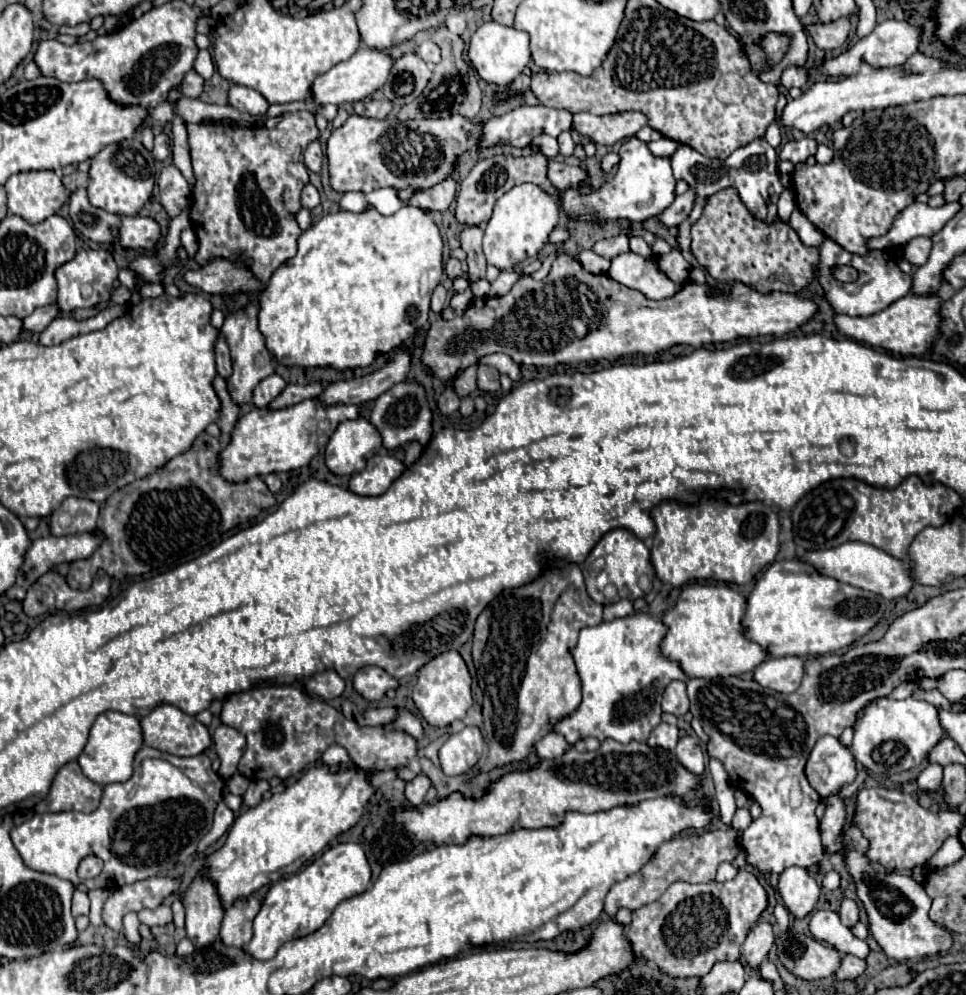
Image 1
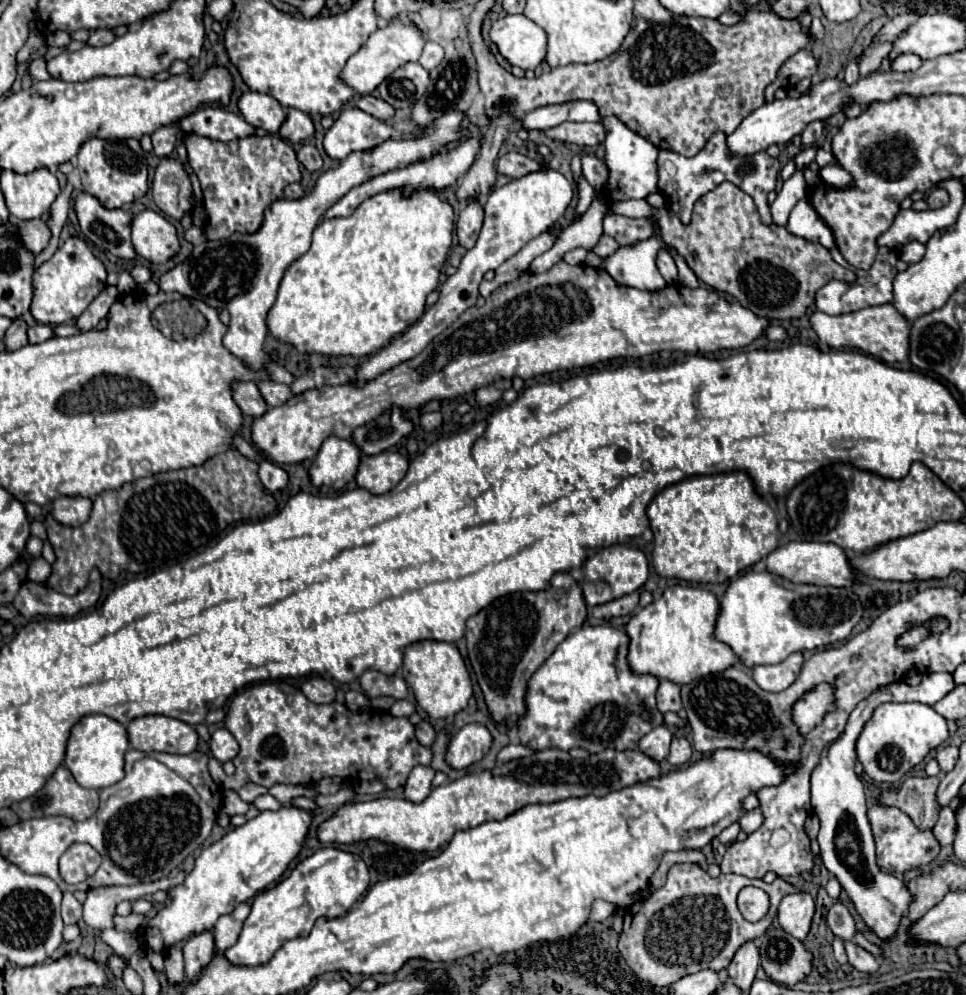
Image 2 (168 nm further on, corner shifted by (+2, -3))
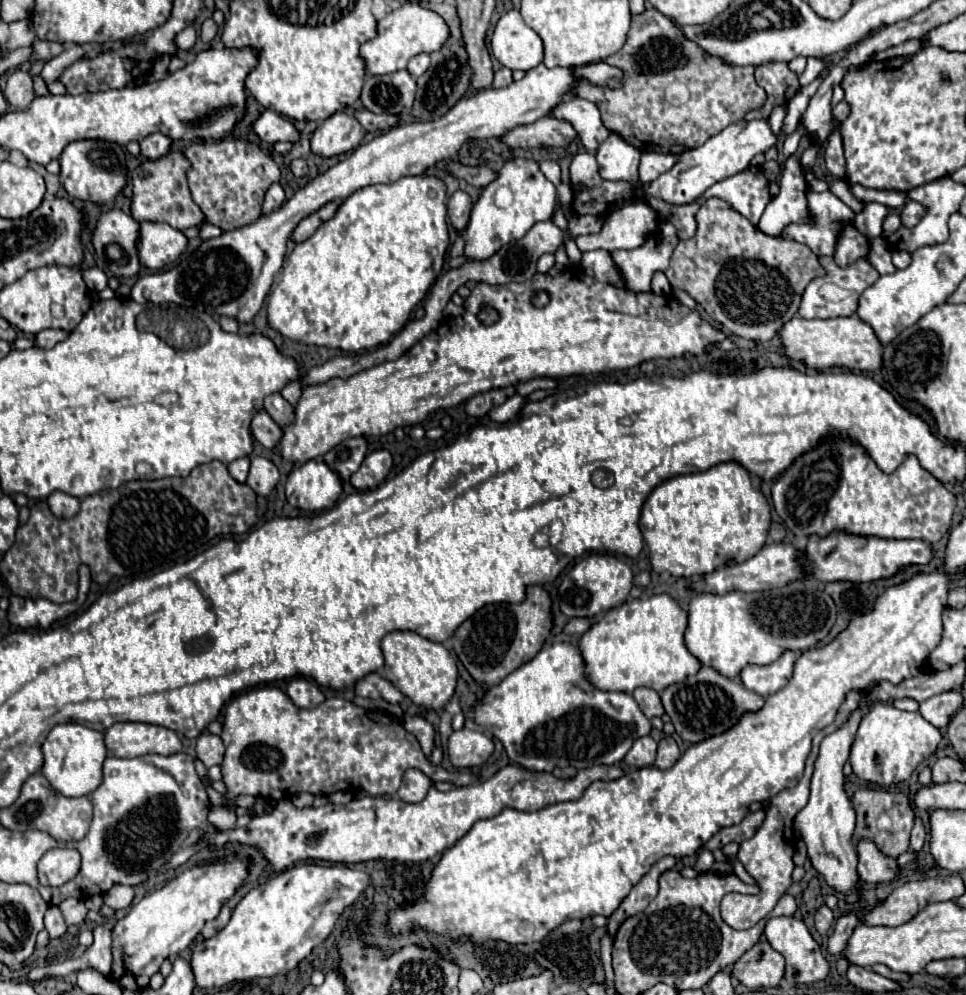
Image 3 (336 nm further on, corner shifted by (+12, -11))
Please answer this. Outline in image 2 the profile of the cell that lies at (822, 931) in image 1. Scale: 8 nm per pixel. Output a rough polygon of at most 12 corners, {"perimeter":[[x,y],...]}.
{"perimeter":[[843,940],[849,964],[859,972],[877,972],[873,954]]}

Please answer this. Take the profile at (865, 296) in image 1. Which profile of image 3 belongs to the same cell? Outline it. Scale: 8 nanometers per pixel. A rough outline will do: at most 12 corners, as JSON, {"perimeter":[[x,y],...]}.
{"perimeter":[[869,260],[837,266],[809,282],[799,318],[853,316],[879,272]]}

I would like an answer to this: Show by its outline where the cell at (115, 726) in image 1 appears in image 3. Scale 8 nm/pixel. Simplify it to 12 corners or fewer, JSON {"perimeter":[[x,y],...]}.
{"perimeter":[[57,724],[41,774],[63,796],[101,784],[101,732]]}

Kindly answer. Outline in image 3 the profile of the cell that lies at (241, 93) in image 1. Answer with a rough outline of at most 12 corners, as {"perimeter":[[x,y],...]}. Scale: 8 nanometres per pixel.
{"perimeter":[[265,110],[253,124],[269,142],[299,142],[299,130],[277,112]]}

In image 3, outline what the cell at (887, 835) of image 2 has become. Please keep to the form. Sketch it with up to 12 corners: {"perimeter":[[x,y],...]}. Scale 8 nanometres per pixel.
{"perimeter":[[857,844],[857,874],[865,884],[889,882],[899,866],[871,844]]}

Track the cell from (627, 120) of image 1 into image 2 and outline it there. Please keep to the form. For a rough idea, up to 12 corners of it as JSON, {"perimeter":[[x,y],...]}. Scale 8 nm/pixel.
{"perimeter":[[565,122],[547,136],[565,144],[599,146],[607,130],[599,122]]}

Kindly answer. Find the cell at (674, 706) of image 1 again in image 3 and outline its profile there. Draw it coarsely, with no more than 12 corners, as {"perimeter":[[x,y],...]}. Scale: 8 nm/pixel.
{"perimeter":[[637,688],[635,702],[647,718],[663,716],[663,704],[655,690]]}

